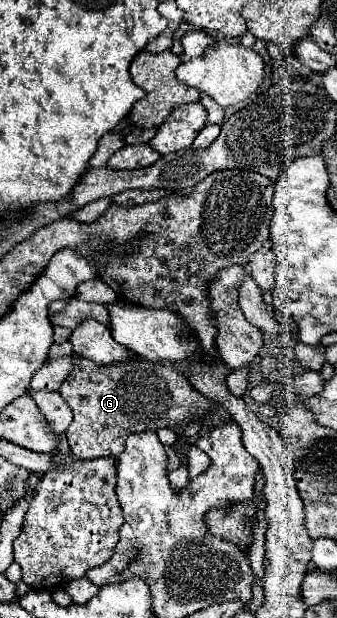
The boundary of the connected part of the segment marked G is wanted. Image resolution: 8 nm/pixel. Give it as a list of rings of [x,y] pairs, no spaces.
[[[79,357],[69,375],[71,379],[59,389],[73,411],[73,421],[65,433],[71,453],[83,461],[97,457],[117,459],[131,433],[175,427],[185,419],[209,415],[213,405],[179,371],[177,363],[151,363],[141,357],[111,365],[97,365]]]

